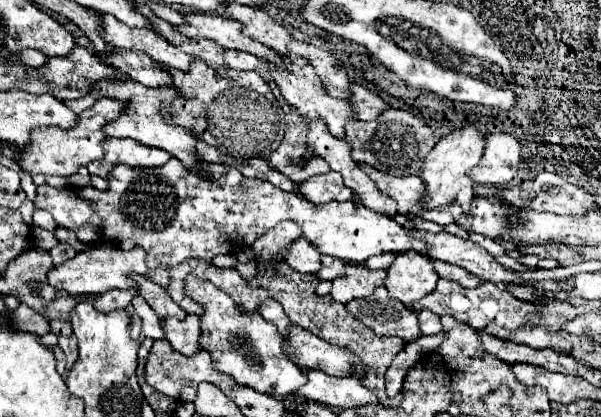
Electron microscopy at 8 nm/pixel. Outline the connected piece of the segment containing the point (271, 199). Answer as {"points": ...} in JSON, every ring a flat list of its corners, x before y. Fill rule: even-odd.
{"points":[[170,158,164,166,154,168,116,164,106,180,106,192,98,192,88,186,52,188,42,184,36,188,34,206,48,210,54,222,72,230,80,242,93,243,101,234,116,242,130,238,146,252,146,266,150,266,150,270,158,266,176,266,188,258,212,260,218,254,230,254,232,242,252,246,260,234,268,232,282,220,292,220,302,228,302,236,316,246,320,254,342,258,352,264,364,264,370,256,382,252,412,248,428,250,434,260,460,266,478,276,482,282,492,282,496,286,510,282,530,286,516,276,516,272,500,266,496,260,490,260,488,252,470,240,462,240,448,232,406,232,390,216,372,212,352,200,326,204,304,202,304,198,298,198,294,192,284,192,264,180,244,178,236,168,224,164,206,164,202,172,188,170,182,162,176,162,176,158]]}

